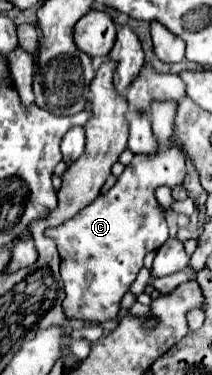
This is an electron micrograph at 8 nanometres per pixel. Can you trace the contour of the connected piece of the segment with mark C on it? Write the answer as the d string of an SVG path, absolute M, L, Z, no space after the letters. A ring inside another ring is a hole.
M176 102L172 104L156 104L152 108L152 130L156 132L156 140L160 140L160 152L152 156L152 160L144 160L142 156L134 156L132 164L120 174L116 184L98 200L94 200L90 206L86 206L82 212L78 212L74 218L66 220L62 226L48 230L48 234L56 240L58 244L58 254L60 254L60 274L64 282L64 316L68 320L82 320L82 322L108 322L114 320L120 312L120 300L122 296L130 290L132 282L136 280L144 256L160 248L169 238L168 226L164 216L160 216L158 200L154 196L156 188L160 184L182 184L186 172L184 172L184 156L176 152L176 148L166 148L168 146L168 136L172 136L172 116L176 114Z

